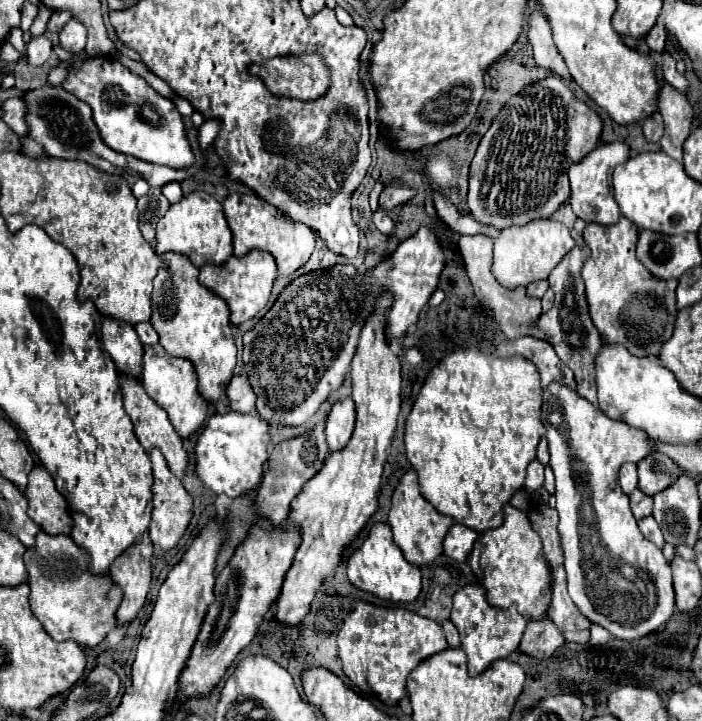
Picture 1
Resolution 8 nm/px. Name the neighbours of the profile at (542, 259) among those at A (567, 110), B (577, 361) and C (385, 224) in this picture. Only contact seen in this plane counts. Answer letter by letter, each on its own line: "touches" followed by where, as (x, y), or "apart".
A: touches (527, 222)
B: touches (565, 254)
C: apart

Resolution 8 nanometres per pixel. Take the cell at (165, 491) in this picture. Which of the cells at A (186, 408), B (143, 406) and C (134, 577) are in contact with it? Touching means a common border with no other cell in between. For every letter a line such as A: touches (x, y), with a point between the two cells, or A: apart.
A: apart
B: touches (167, 463)
C: touches (149, 537)

